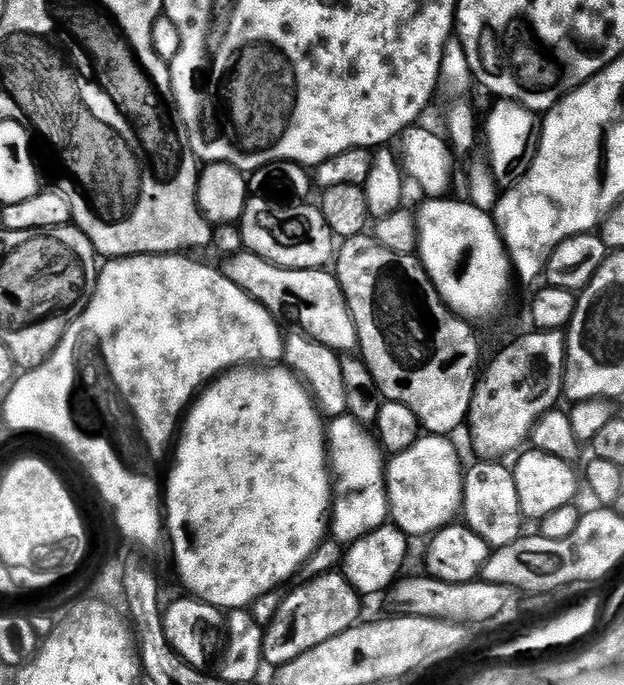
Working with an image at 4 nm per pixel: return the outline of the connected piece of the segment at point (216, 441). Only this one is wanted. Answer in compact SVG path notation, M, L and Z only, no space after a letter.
M241 366L217 376L196 397L186 414L181 438L174 448L174 463L167 473L166 487L162 492L166 513L166 536L169 541L172 539L172 544L176 547L176 568L180 571L181 582L192 591L189 593L195 599L205 600L221 610L248 608L272 588L287 585L287 580L299 573L306 558L310 558L310 554L314 554L314 550L326 539L326 533L330 528L329 512L333 491L334 481L330 475L326 447L326 424L320 409L316 407L316 401L312 399L311 392L305 388L303 380L295 372L284 366Z

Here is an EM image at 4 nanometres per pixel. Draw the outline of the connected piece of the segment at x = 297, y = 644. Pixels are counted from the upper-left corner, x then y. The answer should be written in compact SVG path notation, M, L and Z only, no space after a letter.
M343 571L327 572L297 585L293 592L289 591L285 595L282 606L278 606L274 618L264 629L264 663L273 669L282 667L286 662L294 662L298 654L306 654L306 650L314 650L314 646L322 646L322 642L330 642L330 638L342 634L347 628L355 628L361 619L362 597L354 590L354 586L350 586Z

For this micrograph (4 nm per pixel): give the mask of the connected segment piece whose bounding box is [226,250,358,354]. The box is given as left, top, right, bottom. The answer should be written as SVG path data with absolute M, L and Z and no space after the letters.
M247 250L231 257L227 264L226 274L230 278L230 282L238 285L243 292L250 294L250 298L257 300L262 306L266 306L266 310L270 310L273 316L277 318L285 316L286 319L293 320L296 323L293 325L304 335L311 336L313 340L317 340L319 344L324 344L337 354L352 354L357 351L358 330L354 326L354 318L348 309L344 292L340 289L340 284L331 271L319 268L294 270L293 268L274 266L270 262L266 262L266 258L258 258L258 254Z

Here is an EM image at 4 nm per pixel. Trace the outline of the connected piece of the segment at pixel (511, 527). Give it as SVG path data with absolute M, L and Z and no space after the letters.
M499 459L480 460L464 474L463 523L487 542L489 549L510 546L510 542L519 540L525 531L526 518L518 502L518 490L514 487L514 474L511 467Z

